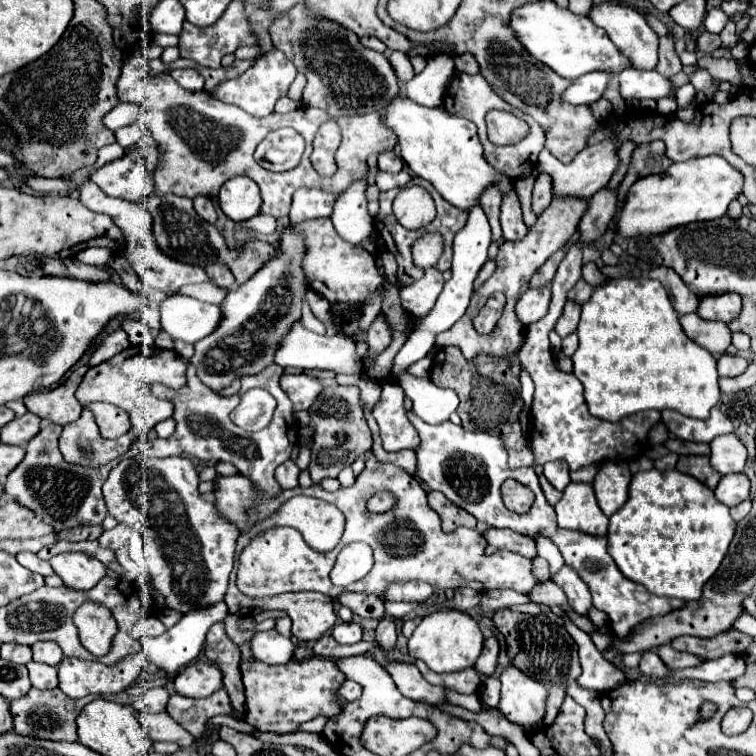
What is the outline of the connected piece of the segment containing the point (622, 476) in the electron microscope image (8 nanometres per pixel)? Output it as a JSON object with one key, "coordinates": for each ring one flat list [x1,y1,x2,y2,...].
{"coordinates":[[605,462,599,468,593,480,593,490,597,496,599,508,603,510,605,516,615,514,627,502,629,482,631,482,631,470,627,464]]}

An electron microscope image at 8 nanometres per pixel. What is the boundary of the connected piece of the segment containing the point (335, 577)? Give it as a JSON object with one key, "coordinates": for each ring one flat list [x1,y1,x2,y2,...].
{"coordinates":[[351,542,339,552,337,562,331,570,331,582,335,586,349,586,367,576,371,568,373,568,371,546,365,542]]}

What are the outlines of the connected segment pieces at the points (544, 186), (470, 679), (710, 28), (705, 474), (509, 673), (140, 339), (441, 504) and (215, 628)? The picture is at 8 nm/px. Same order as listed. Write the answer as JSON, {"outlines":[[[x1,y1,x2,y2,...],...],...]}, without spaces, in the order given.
{"outlines":[[[539,174,535,180,535,188,533,188,533,214,539,216,547,204,551,204,553,200,553,186,551,186,551,176,547,174]],[[415,660,415,666,419,668,419,672,423,674,423,678,427,682,443,686,443,688,451,688,451,690,457,690,457,692,463,692,463,694,475,694,481,686,479,674,473,668,467,668,467,670,461,670,461,672,437,674,437,672,431,672,427,668,427,664,423,664,423,660]],[[713,8,713,10,707,12,707,16,705,16,705,20,703,20,703,28,705,28,707,32,719,34,719,32,725,28,725,24,731,22,731,20,733,20,733,16,727,16,721,8]],[[679,456,677,470,689,476,695,476,699,482,707,484,711,490,715,490,715,486,721,480,721,474,715,472,715,468,711,468,709,456]],[[513,664,507,666,501,676,501,702,497,710,505,714,513,724,533,724,545,716,547,688,531,680,525,672,519,672]],[[125,318,125,320,123,320,123,330,129,334,129,342,131,342,131,344,139,344,139,346,155,346,149,328,147,328,141,320]],[[429,492,427,498,429,498,429,506,439,514,441,526,445,532,453,532,459,526,467,526,467,528,473,528,479,532,485,532,489,528,487,524,475,520,469,512,463,512,463,508,451,504,441,492]],[[217,622,211,626,209,636,205,640,205,656,219,666,223,672,223,684,231,698,231,706,237,712,245,712,245,694,243,694,243,682,239,672,241,662,241,650,239,646,225,634,223,622]]]}

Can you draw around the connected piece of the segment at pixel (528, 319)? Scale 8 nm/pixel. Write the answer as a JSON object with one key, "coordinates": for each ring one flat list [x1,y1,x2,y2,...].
{"coordinates":[[549,286,547,288,529,288,521,300,517,302,517,318,529,326,533,322,537,322,539,318,543,318,549,310,549,302,551,302,551,292]]}

